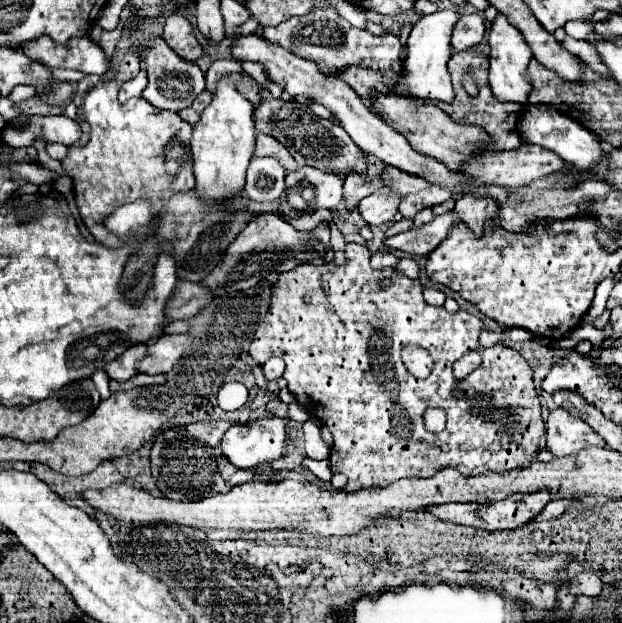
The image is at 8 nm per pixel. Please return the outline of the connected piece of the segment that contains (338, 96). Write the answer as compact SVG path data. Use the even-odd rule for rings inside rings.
M237 35L231 43L231 55L233 59L237 61L253 61L253 63L261 63L263 65L263 71L269 79L277 81L277 83L283 83L285 85L285 91L289 95L311 95L317 103L325 105L333 115L339 117L341 121L341 127L349 133L349 137L353 139L353 143L357 143L357 147L363 149L363 153L367 155L373 155L377 159L381 159L383 163L387 165L393 165L409 175L419 175L435 185L441 185L441 187L447 187L447 189L455 189L457 185L461 187L461 177L457 173L451 173L451 171L445 171L445 167L441 167L441 163L433 161L433 159L425 159L425 155L417 155L417 151L413 151L409 147L409 143L405 141L405 137L397 135L397 131L393 131L385 121L377 119L377 115L373 115L365 103L361 101L361 97L355 95L355 91L345 83L345 81L339 81L339 79L331 79L327 77L325 73L321 73L315 63L307 61L307 59L301 59L293 53L289 53L287 49L279 47L279 45L273 45L269 41L265 41L261 35Z

